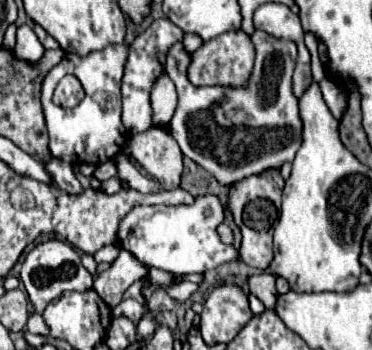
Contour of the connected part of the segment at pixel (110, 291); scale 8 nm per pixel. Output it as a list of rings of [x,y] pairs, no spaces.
[[[120,248],[118,259],[110,265],[110,269],[98,273],[94,279],[94,291],[110,305],[118,305],[122,301],[124,291],[134,283],[148,277],[148,267],[140,265],[128,251]]]

